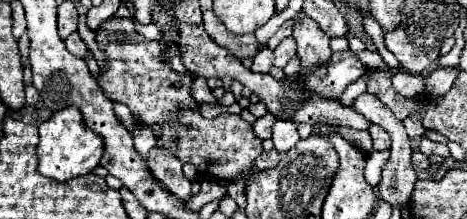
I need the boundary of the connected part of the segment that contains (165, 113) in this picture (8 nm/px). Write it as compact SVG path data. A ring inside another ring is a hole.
M112 16L106 22L102 22L96 30L96 44L104 52L104 60L106 60L106 68L102 68L100 74L96 76L96 82L102 88L102 92L112 102L120 102L128 106L130 112L138 116L140 122L154 132L156 146L168 148L182 164L192 164L200 176L212 176L216 180L230 182L240 174L250 172L256 158L262 154L262 138L258 138L252 126L246 126L246 120L242 120L240 116L222 112L216 118L204 118L200 114L200 104L190 94L192 78L188 74L178 74L172 68L168 68L168 64L162 62L164 44L144 38L134 30L134 26L136 26L134 18Z

